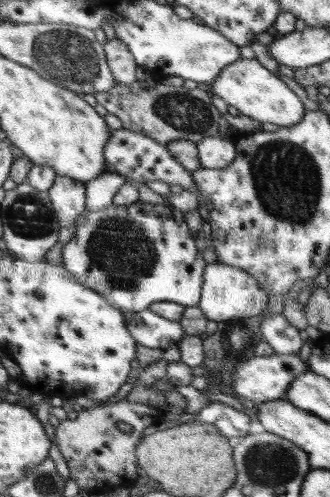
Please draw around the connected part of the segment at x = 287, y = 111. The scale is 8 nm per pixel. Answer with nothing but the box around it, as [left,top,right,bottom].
[212,58,307,127]

